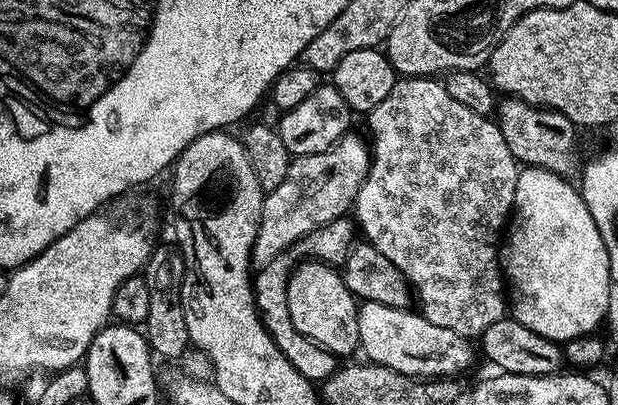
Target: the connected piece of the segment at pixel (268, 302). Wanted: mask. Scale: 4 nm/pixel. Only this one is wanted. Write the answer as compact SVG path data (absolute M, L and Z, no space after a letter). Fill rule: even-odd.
M347 216L330 221L329 224L321 228L314 229L313 232L305 237L297 239L285 252L277 256L269 264L263 266L258 273L254 275L253 285L255 288L255 305L263 319L263 325L271 334L271 338L281 348L281 352L291 361L293 366L299 372L310 378L312 382L322 383L328 376L335 373L337 369L336 355L318 346L313 340L306 337L297 330L291 323L291 317L287 314L288 300L288 280L297 263L305 256L316 257L330 265L339 266L346 263L347 257L351 252L351 247L357 240L356 223ZM319 250L319 254L316 254ZM308 252L308 254L304 254Z

